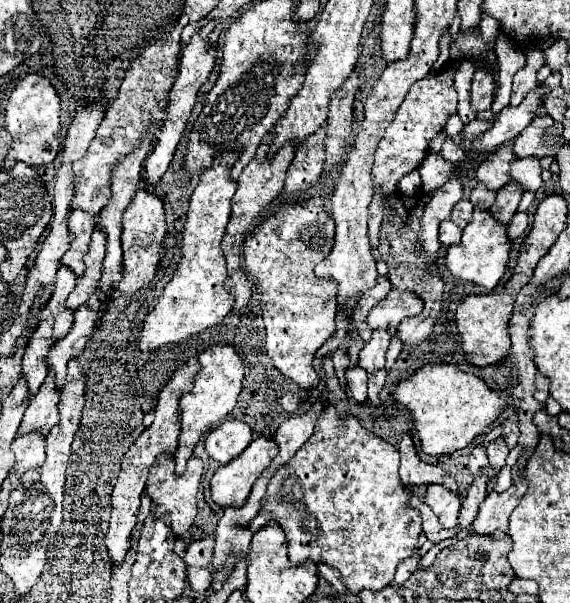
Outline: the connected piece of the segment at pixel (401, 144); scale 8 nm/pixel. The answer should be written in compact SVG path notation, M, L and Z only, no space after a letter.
M447 67L443 73L429 75L413 89L409 89L405 101L401 103L393 123L387 127L385 137L381 139L377 151L375 151L375 163L373 163L373 191L375 193L385 193L393 195L397 191L399 181L417 169L421 161L429 153L429 141L445 127L449 115L457 111L457 91L453 87L453 77L455 77L457 67Z

